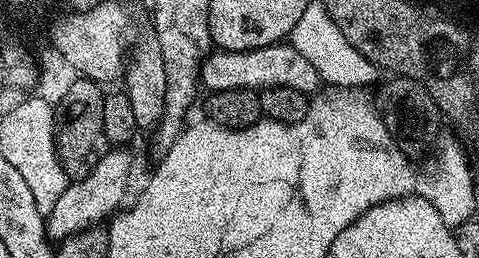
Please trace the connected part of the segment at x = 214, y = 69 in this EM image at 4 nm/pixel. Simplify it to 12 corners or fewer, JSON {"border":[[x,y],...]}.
{"border":[[283,41],[216,50],[199,68],[211,93],[292,87],[315,93],[317,69]]}

